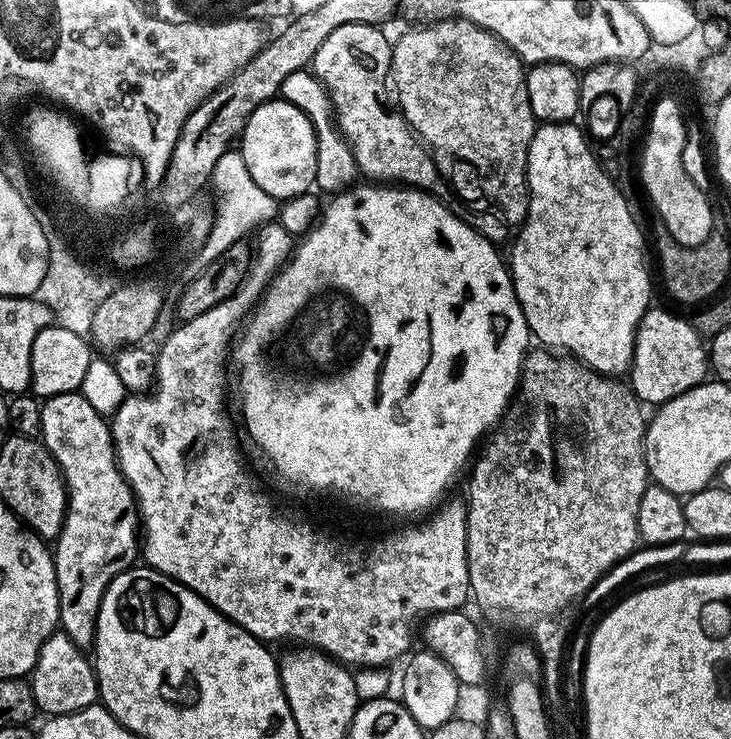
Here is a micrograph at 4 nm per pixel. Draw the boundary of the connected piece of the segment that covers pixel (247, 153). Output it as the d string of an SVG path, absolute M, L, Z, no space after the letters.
M283 98L258 105L250 114L238 140L251 178L266 194L285 202L307 193L316 182L316 131L298 106Z

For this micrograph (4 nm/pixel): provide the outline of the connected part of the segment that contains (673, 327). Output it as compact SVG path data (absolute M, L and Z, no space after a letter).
M649 307L640 319L640 325L636 328L636 342L632 346L632 366L630 377L632 376L631 391L634 393L637 401L645 405L659 406L680 396L686 390L697 388L700 384L705 383L706 377L710 372L710 356L706 351L705 341L699 332L691 323L688 324L680 316L675 316L672 312L667 312L664 308Z

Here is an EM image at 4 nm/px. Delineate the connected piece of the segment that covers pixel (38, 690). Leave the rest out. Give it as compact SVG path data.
M63 630L53 632L40 651L35 666L30 673L32 698L37 709L40 708L49 717L65 716L83 708L93 707L98 700L96 669L93 661L88 660L85 653Z

